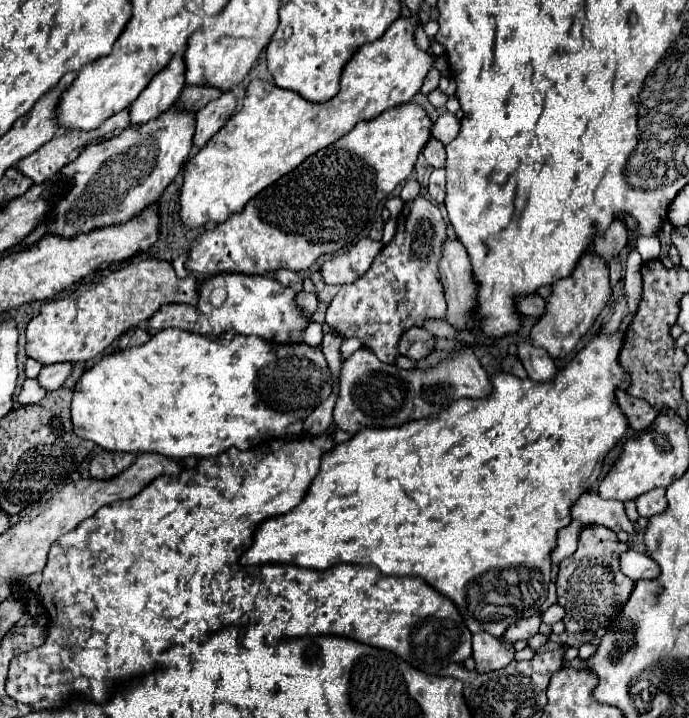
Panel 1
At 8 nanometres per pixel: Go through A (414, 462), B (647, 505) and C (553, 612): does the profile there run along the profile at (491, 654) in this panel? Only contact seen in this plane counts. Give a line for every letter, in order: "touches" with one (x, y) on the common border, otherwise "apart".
A: touches (488, 633)
B: apart
C: apart

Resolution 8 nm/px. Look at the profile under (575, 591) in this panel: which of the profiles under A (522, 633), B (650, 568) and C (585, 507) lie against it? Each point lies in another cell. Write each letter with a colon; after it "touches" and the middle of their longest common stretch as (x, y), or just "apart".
A: apart
B: touches (620, 567)
C: touches (602, 525)

